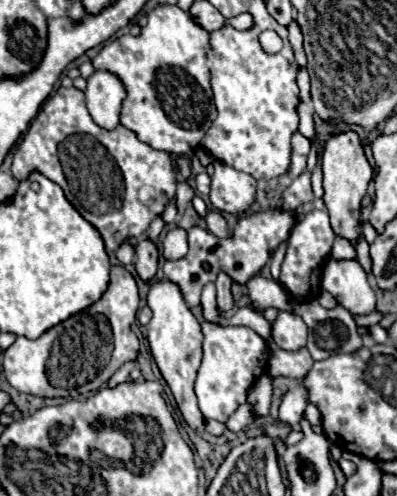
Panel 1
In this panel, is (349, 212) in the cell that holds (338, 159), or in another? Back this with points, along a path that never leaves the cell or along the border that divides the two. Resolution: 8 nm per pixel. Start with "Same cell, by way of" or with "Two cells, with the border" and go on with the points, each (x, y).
Same cell, by way of (341, 188)

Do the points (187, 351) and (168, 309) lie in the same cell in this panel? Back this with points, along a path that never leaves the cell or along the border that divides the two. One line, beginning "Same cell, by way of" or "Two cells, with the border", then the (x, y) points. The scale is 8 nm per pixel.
Same cell, by way of (176, 329)

